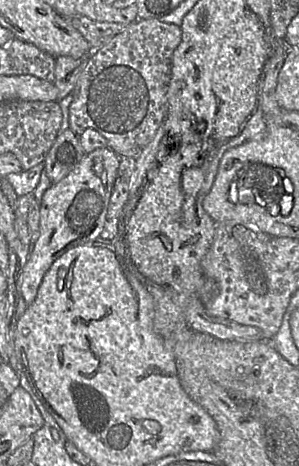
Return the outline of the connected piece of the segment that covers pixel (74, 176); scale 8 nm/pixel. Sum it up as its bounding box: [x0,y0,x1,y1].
[20,148,121,305]

